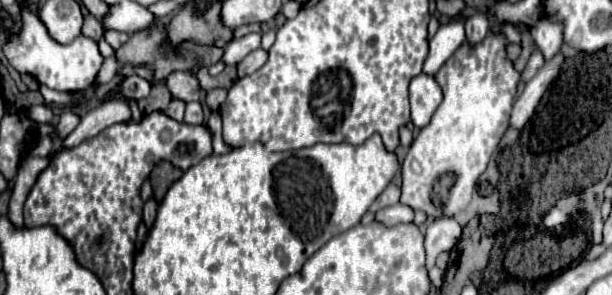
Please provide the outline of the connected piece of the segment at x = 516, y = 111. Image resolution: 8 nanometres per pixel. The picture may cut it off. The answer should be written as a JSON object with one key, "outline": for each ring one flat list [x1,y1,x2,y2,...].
{"outline":[[559,50,551,60,545,60,545,64,537,70,537,74,525,84,525,88,519,94,519,98,517,98,515,106,513,106,513,112,511,112,511,128,523,128,525,126,525,122,535,112,541,96,545,94,549,84,559,74,563,62,565,62,565,56]]}

